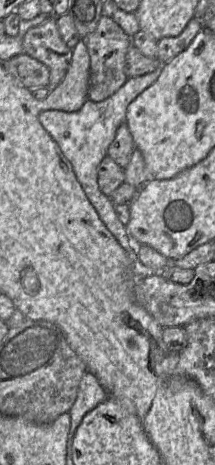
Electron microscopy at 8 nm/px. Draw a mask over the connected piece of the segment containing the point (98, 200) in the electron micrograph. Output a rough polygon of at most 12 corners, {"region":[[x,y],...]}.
{"region":[[128,78],[76,112],[45,110],[41,125],[71,162],[100,219],[136,263],[129,233],[98,186],[98,167],[127,107],[158,79]]}

